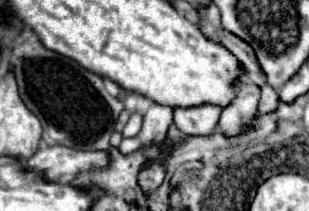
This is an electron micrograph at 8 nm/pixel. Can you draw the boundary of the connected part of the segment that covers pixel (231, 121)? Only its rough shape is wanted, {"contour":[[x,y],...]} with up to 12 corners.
{"contour":[[234,82],[236,96],[218,122],[224,134],[238,134],[258,114],[260,88]]}

